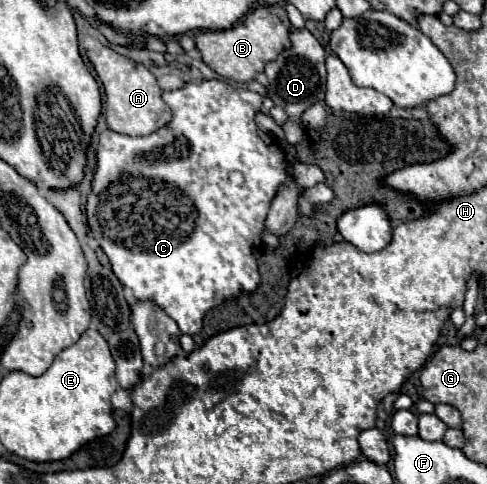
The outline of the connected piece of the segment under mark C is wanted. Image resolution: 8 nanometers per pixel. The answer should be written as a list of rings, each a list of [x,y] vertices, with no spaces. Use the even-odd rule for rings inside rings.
[[[212,79],[212,81],[202,81],[198,85],[188,83],[182,89],[164,93],[162,97],[164,97],[164,103],[168,103],[172,109],[172,121],[168,125],[164,125],[162,129],[154,131],[148,137],[130,137],[130,135],[122,135],[122,133],[110,131],[110,129],[100,135],[100,147],[96,153],[98,167],[94,173],[92,191],[88,195],[86,215],[88,215],[88,227],[94,235],[94,239],[98,239],[100,247],[108,255],[112,271],[116,273],[120,283],[130,287],[134,291],[136,299],[152,299],[154,303],[158,303],[178,323],[182,333],[196,335],[202,329],[204,315],[212,307],[224,303],[226,299],[234,299],[242,293],[254,293],[254,289],[258,287],[260,275],[258,275],[257,260],[265,249],[262,241],[262,229],[264,229],[266,213],[270,209],[270,201],[274,199],[274,193],[278,191],[278,181],[282,181],[282,155],[280,155],[276,141],[272,137],[268,137],[266,133],[262,133],[254,123],[254,115],[262,107],[262,97],[258,93],[236,91],[228,83]],[[170,187],[174,187],[178,191],[178,195],[166,195]]]

